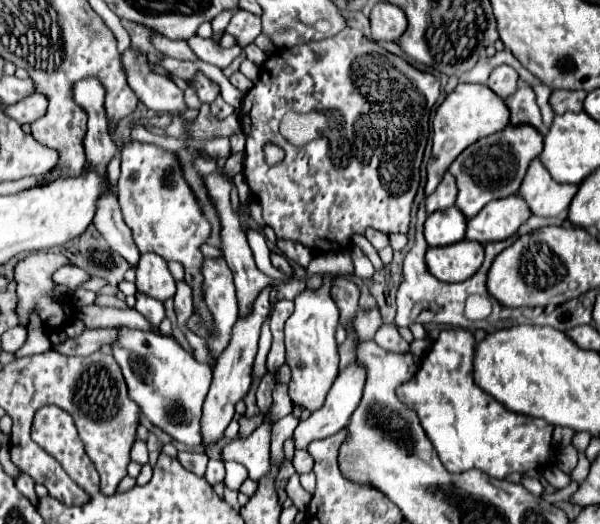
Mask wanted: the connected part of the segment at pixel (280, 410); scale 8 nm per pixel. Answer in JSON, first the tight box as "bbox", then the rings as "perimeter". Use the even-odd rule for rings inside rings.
{"bbox":[265,384,293,423],"perimeter":[[[276,384],[272,393],[272,405],[265,416],[265,422],[275,423],[293,411],[286,384]]]}

